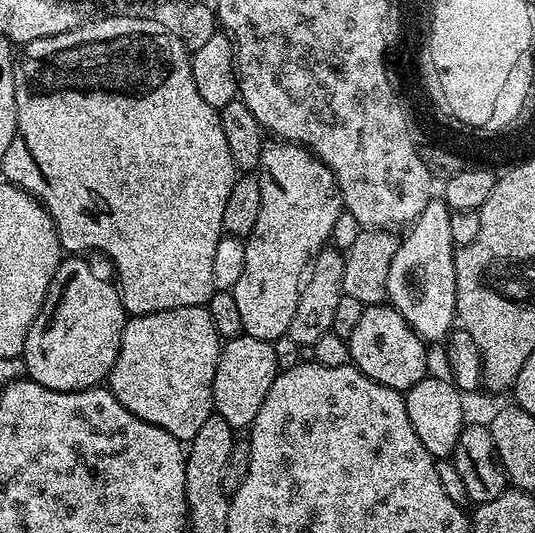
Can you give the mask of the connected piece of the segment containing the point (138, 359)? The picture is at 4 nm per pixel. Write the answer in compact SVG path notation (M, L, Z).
M206 306L127 317L108 389L132 416L140 416L140 420L148 420L148 424L156 424L179 442L189 444L204 420L215 413L214 377L219 349L220 339Z

